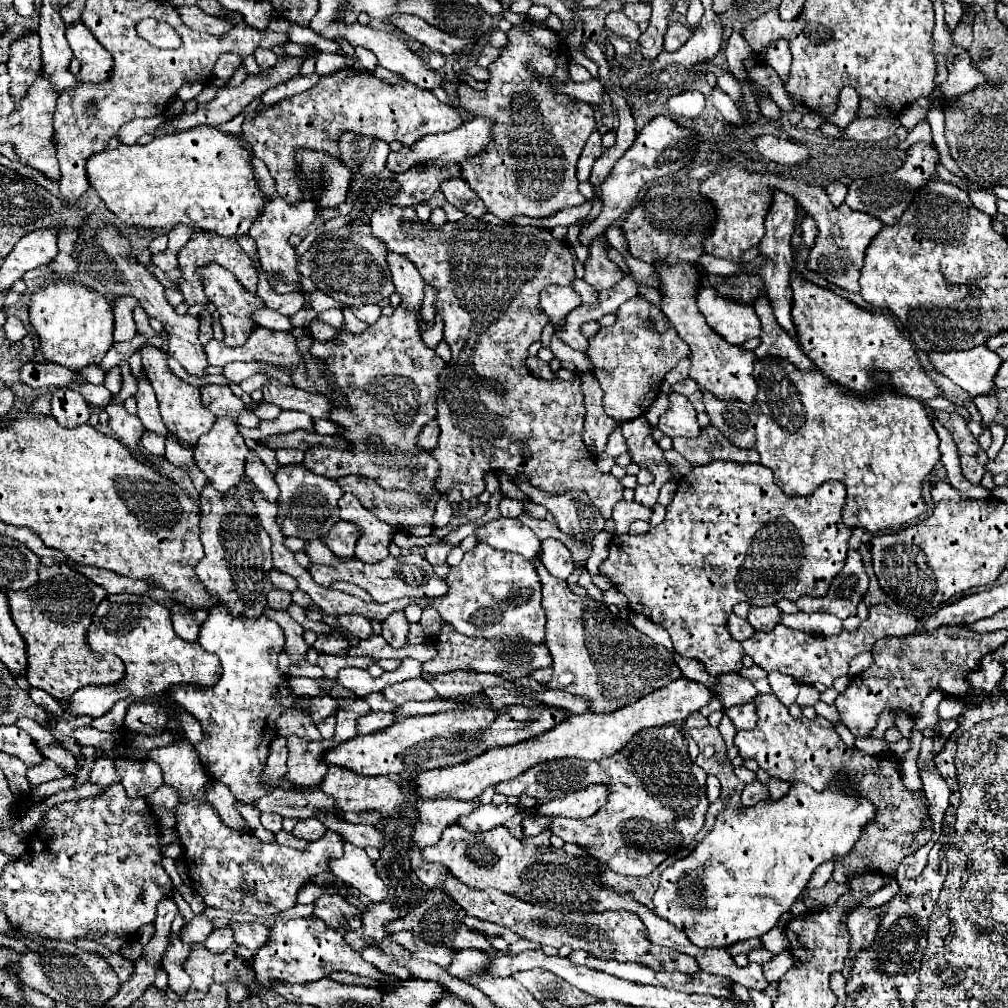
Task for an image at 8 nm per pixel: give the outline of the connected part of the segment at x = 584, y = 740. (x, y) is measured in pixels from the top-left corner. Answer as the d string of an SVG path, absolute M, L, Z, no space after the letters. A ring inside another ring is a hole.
M678 678L670 682L668 686L654 690L640 698L638 702L624 706L622 710L616 710L614 714L582 714L582 716L570 716L562 720L552 730L534 736L526 742L518 742L514 746L496 746L486 750L484 754L454 764L444 766L438 770L426 770L414 776L414 790L418 800L432 800L432 798L454 798L454 800L474 800L478 794L482 794L484 788L494 786L504 780L512 780L524 770L546 762L554 758L582 758L582 760L602 760L606 756L614 756L620 752L632 738L644 728L652 726L666 726L666 724L680 724L684 722L692 712L698 712L704 704L710 702L714 694L698 682Z

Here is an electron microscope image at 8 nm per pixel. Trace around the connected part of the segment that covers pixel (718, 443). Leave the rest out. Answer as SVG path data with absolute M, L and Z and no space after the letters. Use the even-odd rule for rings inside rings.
M702 428L698 438L674 438L672 446L680 452L692 466L704 466L714 460L728 460L740 464L758 464L760 454L756 450L736 448L718 428Z

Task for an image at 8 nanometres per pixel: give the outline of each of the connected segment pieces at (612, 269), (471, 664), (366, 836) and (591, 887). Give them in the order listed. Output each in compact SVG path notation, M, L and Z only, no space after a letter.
M596 238L590 246L590 260L586 262L586 274L584 280L596 290L604 290L614 286L618 280L622 280L622 274L618 274L618 268L606 258L606 250L602 250L602 238Z
M442 620L442 628L436 636L432 636L432 644L436 648L436 656L432 660L426 660L422 664L422 672L428 676L440 676L454 670L466 670L466 672L488 672L502 676L504 680L518 680L524 676L530 676L534 670L550 668L552 658L550 650L546 650L546 644L530 644L524 638L468 638L460 632L456 632L448 622Z
M320 814L318 820L328 830L336 830L338 834L342 834L354 846L360 846L360 848L372 846L372 848L378 848L378 850L382 850L382 846L384 846L384 834L376 826L350 824L350 822L342 822L342 818L338 818L338 816L324 816L324 814Z
M448 826L442 832L442 838L436 846L424 848L422 854L426 862L438 862L444 864L460 882L464 882L470 888L486 890L486 888L498 888L506 894L512 894L516 898L522 898L524 902L534 902L542 906L550 906L554 910L584 910L584 912L606 912L606 910L630 910L642 918L642 922L648 928L648 938L654 944L674 948L678 952L686 952L696 958L700 964L700 970L734 978L736 984L742 984L746 988L754 990L766 990L768 980L762 974L762 966L756 962L750 962L748 966L740 968L728 950L714 948L714 950L700 950L694 946L676 926L670 926L670 922L662 922L652 910L632 900L630 894L618 894L612 888L606 888L600 880L594 882L594 878L586 878L586 870L582 866L586 862L596 864L596 860L586 858L564 858L550 852L550 836L544 832L534 838L518 840L514 838L504 826L498 826L490 832L472 834L468 830L462 830L460 826Z

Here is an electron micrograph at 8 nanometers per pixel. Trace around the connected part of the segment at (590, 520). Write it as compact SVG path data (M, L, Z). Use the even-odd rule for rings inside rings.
M518 476L518 488L528 494L530 500L534 500L536 504L548 508L556 518L558 528L566 534L590 540L604 528L602 514L580 490L570 490L564 494L546 494L524 482L524 476Z

